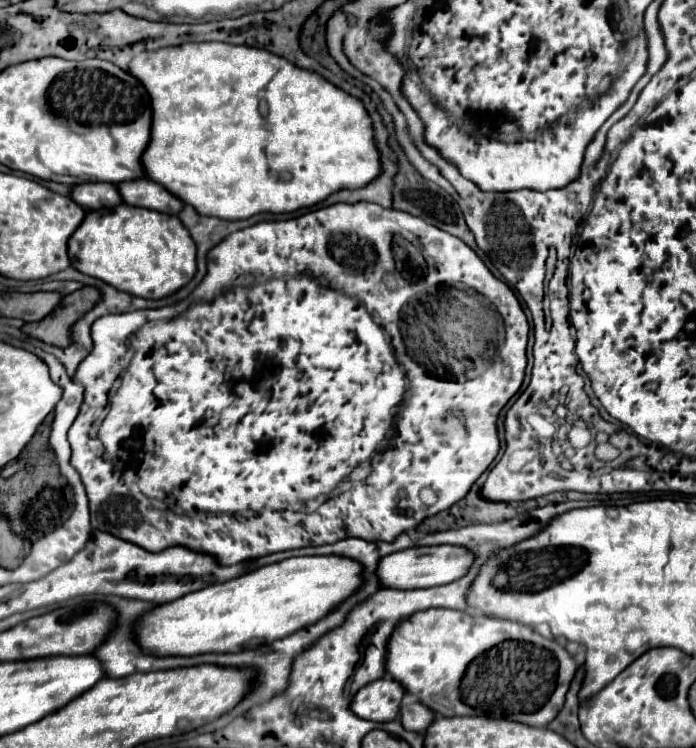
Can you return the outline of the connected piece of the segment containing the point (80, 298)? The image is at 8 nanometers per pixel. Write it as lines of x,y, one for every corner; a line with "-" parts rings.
83,286
81,290
63,296
61,304
39,322
25,324
21,330
33,338
39,338
47,344
65,348
71,344
71,326
83,318
97,302
101,300
101,290
93,286

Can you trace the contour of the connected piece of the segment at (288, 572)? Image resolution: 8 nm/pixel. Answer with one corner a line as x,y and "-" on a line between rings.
335,554
287,558
155,608
137,624
137,642
155,656
249,650
319,622
361,586
363,566
351,558
337,558

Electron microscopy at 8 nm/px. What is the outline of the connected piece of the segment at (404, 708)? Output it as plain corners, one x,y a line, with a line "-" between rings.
407,694
401,704
401,724
409,732
425,732
427,726
435,720
435,712
431,708
425,708
419,698
413,694

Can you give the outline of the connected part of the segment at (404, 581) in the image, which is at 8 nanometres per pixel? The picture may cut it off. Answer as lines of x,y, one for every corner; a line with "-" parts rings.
417,546
409,550
401,550
381,558
377,576
385,588
427,588
427,586
441,586
443,582
455,582
467,574
473,566
475,554
465,546

